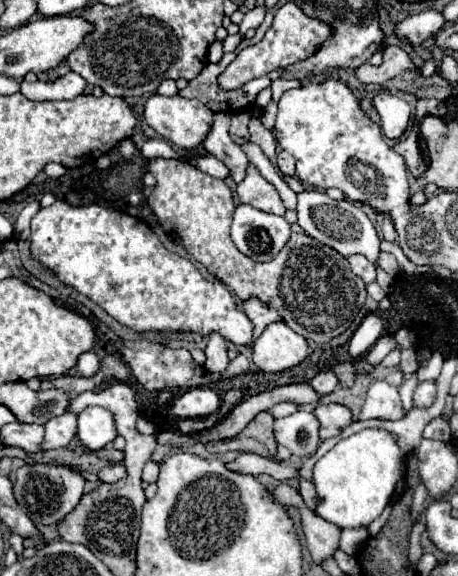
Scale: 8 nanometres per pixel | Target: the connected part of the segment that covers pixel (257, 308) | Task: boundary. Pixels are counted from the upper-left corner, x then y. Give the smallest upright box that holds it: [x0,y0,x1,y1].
[244,298,282,340]

